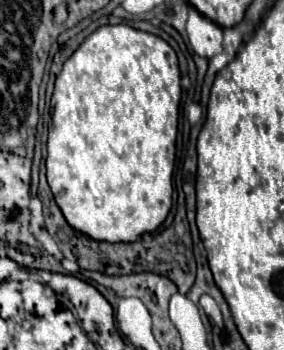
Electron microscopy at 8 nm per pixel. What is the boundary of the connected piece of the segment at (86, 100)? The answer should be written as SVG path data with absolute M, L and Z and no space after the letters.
M104 25L96 29L90 37L84 39L84 43L74 51L74 55L64 63L64 69L56 79L56 89L52 95L54 113L52 113L52 127L48 131L46 177L58 207L62 209L66 221L74 229L98 241L130 243L130 241L136 241L142 233L154 231L162 225L162 221L166 219L172 207L172 171L174 171L174 161L176 161L180 97L182 97L182 87L180 87L180 67L178 67L176 51L162 37L138 31L128 25Z

